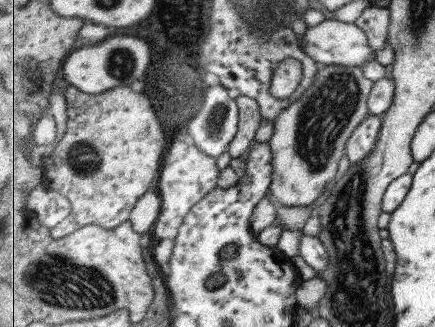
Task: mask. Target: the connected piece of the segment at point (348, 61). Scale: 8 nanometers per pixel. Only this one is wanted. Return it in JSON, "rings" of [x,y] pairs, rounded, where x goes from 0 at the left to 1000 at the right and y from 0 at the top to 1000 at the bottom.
{"rings":[[[749,52],[743,67],[701,92],[697,122],[687,125],[692,150],[720,174],[733,196],[779,196],[784,202],[839,202],[839,190],[862,183],[862,150],[853,144],[839,95],[821,70],[789,67]]]}

